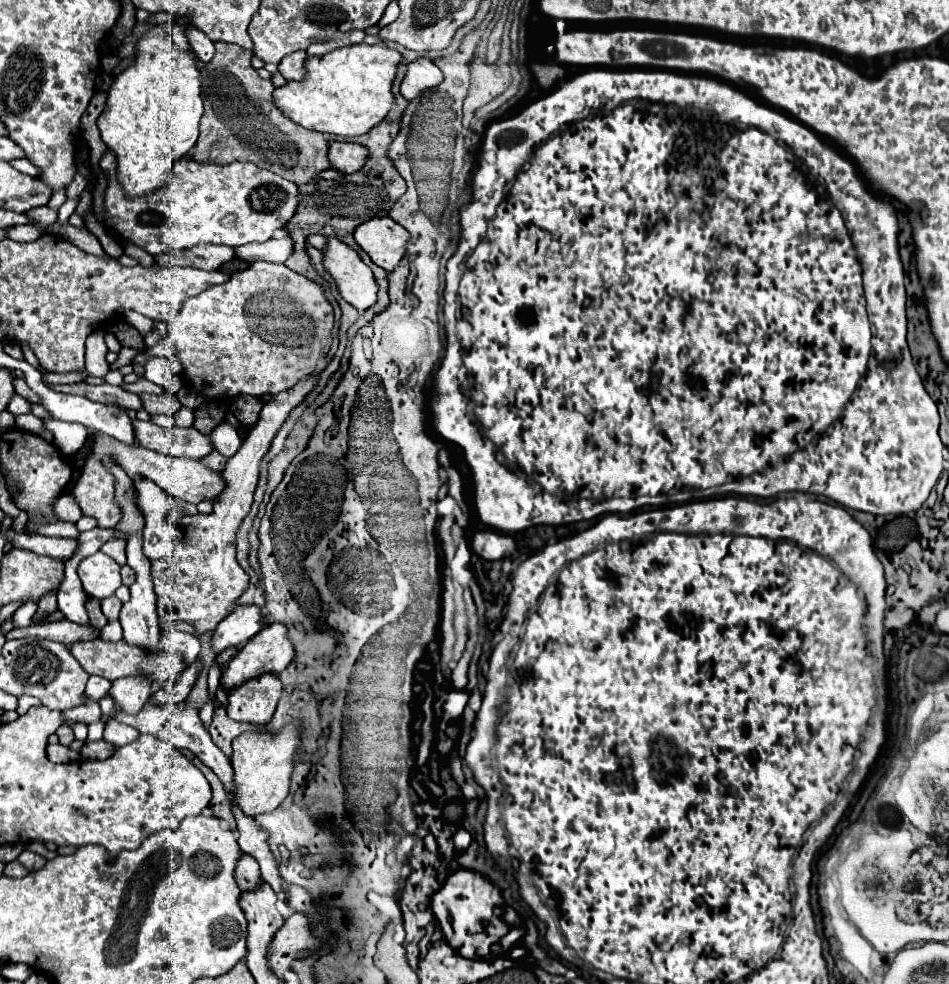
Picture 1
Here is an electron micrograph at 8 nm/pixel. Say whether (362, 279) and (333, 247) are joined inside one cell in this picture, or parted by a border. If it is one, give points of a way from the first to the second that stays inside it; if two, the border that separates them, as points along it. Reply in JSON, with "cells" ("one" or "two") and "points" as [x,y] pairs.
{"cells":"one","points":[[347,265]]}

